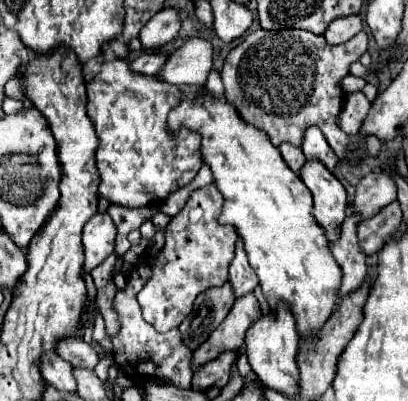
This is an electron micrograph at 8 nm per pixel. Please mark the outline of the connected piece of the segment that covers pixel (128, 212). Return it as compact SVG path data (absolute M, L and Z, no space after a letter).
M110 205L108 213L112 221L118 227L118 237L116 237L116 255L122 257L122 253L130 247L126 235L132 229L140 229L144 221L150 219L152 213L156 213L156 207L136 207L136 209L124 209L122 205Z

